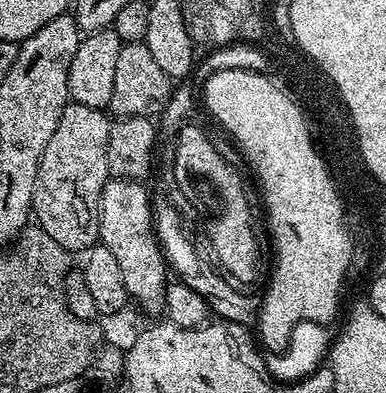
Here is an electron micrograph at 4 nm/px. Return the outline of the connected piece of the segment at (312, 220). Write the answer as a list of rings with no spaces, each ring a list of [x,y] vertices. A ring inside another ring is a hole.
[[[254,71],[215,72],[203,82],[203,106],[206,111],[209,109],[212,121],[229,134],[240,153],[249,157],[261,181],[261,190],[265,193],[265,210],[269,213],[269,230],[273,233],[273,246],[277,249],[277,263],[273,266],[269,287],[261,298],[260,318],[255,330],[261,333],[261,342],[266,346],[266,351],[278,354],[287,348],[295,324],[329,324],[329,315],[337,302],[337,281],[341,279],[345,250],[349,250],[349,246],[345,246],[345,230],[341,230],[341,210],[337,210],[337,198],[333,198],[333,190],[329,190],[329,178],[325,178],[325,170],[321,170],[321,162],[313,158],[309,138],[305,138],[301,114],[297,114],[294,106],[289,106],[286,91],[282,87],[280,90],[272,81],[272,77]]]

